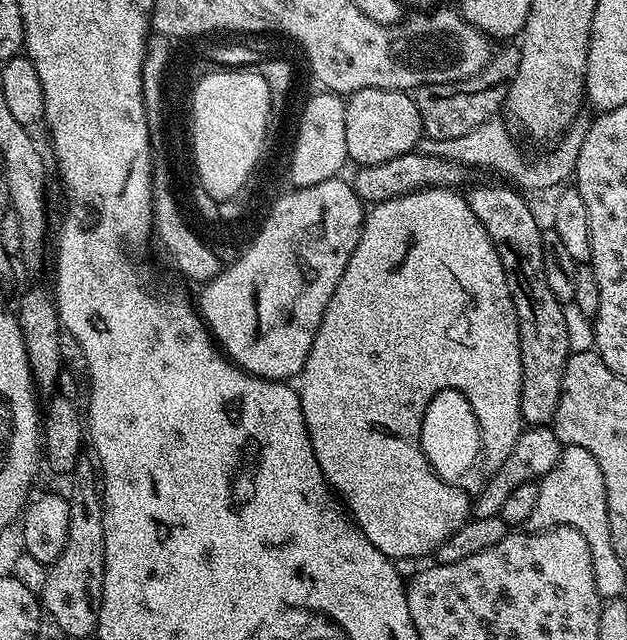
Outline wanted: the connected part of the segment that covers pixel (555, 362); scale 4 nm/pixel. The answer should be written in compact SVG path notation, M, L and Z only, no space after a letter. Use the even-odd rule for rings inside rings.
M479 184L476 188L466 189L465 195L473 214L477 214L477 222L481 222L481 226L485 226L485 230L501 258L501 266L505 270L505 278L509 282L509 294L513 298L513 306L517 310L519 341L521 342L521 374L523 375L521 378L523 423L527 426L547 426L555 419L557 402L561 398L563 371L572 351L569 346L569 333L565 331L563 304L555 297L553 290L549 290L549 281L545 278L545 254L541 254L541 238L544 229L539 228L539 220L535 217L534 210L523 201L524 193L514 187L511 188L494 188L491 184Z

